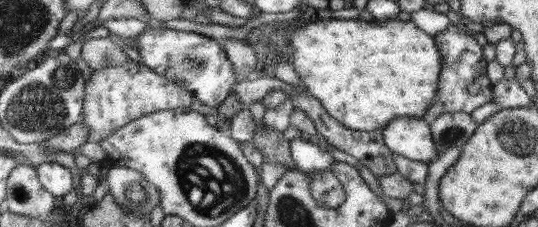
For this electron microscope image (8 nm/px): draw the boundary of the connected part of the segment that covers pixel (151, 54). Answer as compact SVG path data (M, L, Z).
M151 19L148 25L150 28L147 27L144 32L134 37L137 41L136 51L148 69L187 89L203 104L216 108L229 96L237 75L216 41L195 32L164 28L154 19Z

